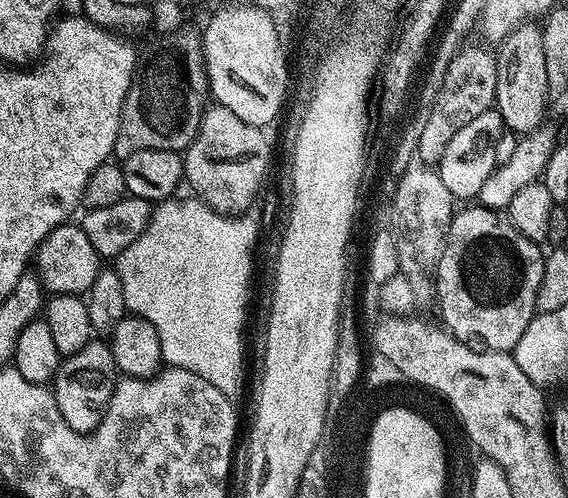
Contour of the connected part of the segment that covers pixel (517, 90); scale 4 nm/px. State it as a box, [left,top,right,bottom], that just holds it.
[495,21,549,133]

